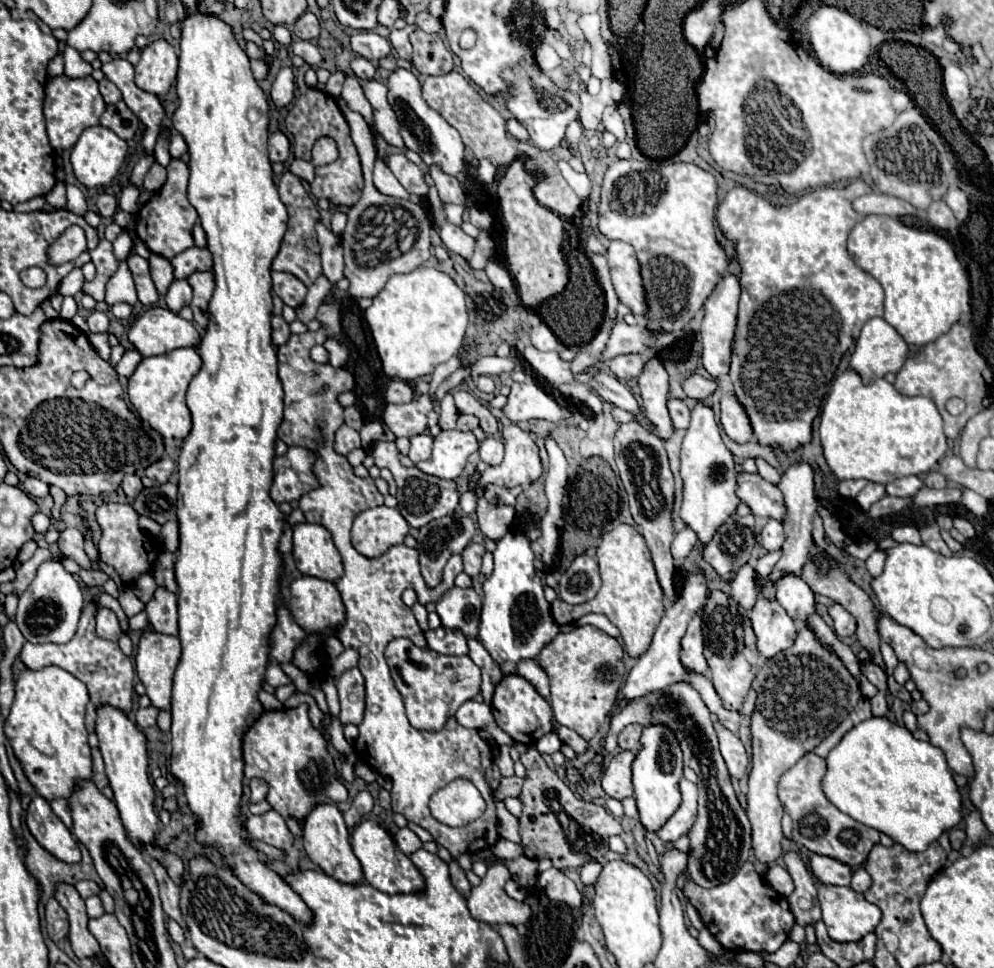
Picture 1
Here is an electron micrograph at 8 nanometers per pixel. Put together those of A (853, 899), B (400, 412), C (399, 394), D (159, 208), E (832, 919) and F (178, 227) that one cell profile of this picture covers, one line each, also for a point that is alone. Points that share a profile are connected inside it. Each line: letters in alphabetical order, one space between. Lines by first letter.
A E
B
C
D F

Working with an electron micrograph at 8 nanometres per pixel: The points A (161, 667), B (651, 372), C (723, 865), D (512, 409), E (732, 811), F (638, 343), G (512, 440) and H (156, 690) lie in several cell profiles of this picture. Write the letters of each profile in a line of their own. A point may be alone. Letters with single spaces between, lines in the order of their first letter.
A H
B
C E
D
F
G

